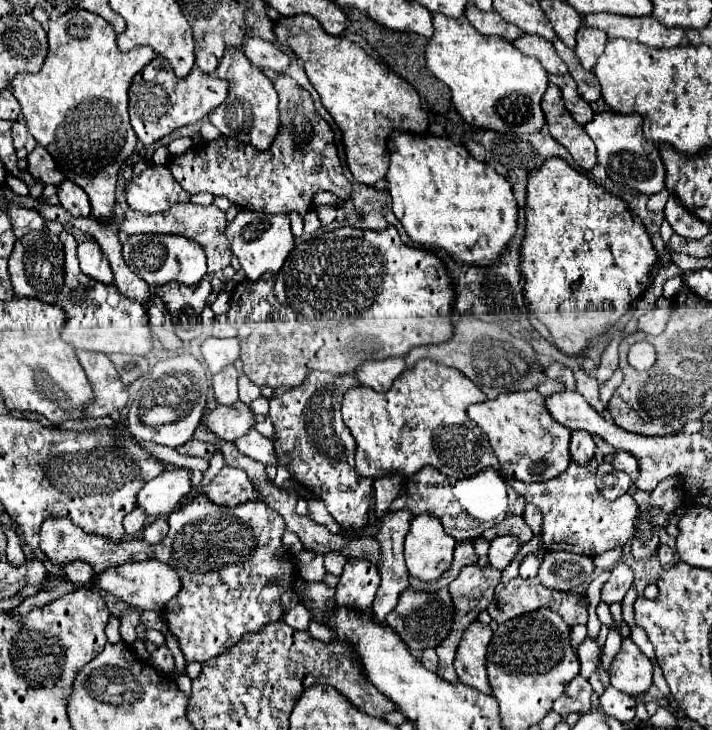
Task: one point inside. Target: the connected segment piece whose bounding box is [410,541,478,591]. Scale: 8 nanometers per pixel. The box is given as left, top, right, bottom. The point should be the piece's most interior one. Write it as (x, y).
(464, 554)

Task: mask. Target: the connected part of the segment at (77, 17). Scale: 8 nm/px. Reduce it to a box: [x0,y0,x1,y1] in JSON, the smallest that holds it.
[12,9,156,221]

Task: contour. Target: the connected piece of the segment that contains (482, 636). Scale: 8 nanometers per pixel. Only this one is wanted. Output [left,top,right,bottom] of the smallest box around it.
[454,621,492,693]

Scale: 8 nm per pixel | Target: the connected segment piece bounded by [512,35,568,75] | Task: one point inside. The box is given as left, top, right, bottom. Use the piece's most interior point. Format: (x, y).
(543, 50)

